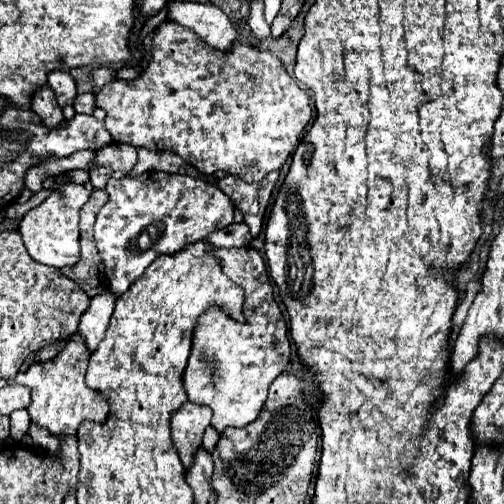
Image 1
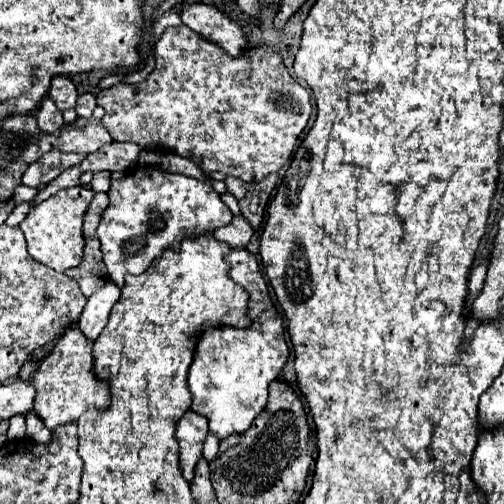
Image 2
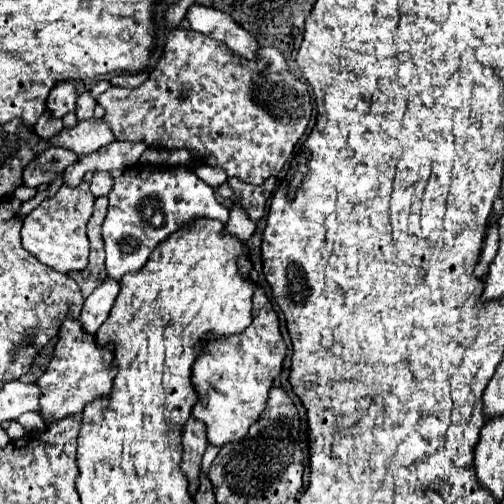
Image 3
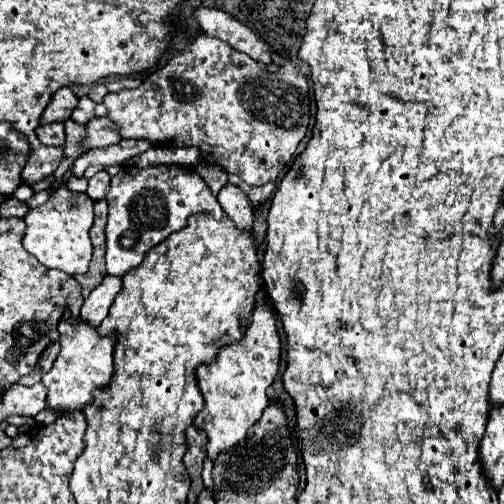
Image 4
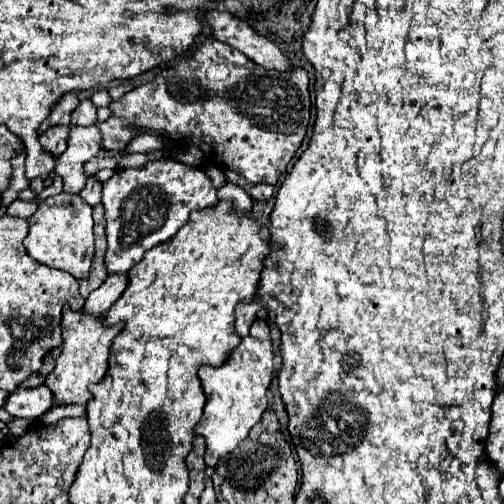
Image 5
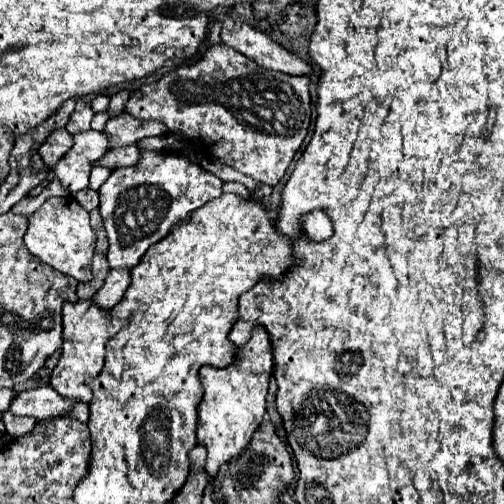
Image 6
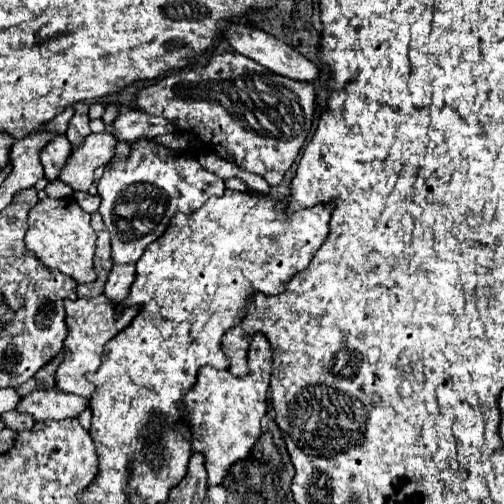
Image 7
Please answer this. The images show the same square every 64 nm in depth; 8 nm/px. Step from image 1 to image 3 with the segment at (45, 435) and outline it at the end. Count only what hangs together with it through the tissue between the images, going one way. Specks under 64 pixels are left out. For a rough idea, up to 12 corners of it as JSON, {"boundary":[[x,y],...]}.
{"boundary":[[38,412],[18,416],[28,436],[38,436],[46,424]]}

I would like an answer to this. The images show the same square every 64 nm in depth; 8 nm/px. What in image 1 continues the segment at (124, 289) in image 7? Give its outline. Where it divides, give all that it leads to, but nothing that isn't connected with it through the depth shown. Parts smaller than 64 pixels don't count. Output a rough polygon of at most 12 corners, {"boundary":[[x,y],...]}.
{"boundary":[[106,290],[90,298],[80,318],[80,334],[94,352],[114,310]]}

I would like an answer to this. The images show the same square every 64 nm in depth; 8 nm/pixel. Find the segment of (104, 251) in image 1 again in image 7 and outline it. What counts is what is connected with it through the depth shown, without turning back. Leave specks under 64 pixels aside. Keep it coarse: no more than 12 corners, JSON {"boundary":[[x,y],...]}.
{"boundary":[[152,138],[96,182],[116,264],[226,190]]}

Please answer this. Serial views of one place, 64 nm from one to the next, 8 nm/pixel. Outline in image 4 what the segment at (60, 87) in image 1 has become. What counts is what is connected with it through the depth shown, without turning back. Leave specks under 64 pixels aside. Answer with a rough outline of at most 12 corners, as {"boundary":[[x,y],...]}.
{"boundary":[[60,88],[42,114],[42,124],[64,122],[78,98]]}

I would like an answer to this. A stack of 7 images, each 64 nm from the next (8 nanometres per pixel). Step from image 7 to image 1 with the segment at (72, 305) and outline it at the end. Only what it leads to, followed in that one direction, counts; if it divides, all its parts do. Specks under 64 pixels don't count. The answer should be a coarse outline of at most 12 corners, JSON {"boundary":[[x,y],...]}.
{"boundary":[[68,344],[12,382],[28,414],[54,436],[104,422],[108,398],[86,386],[88,346]]}

